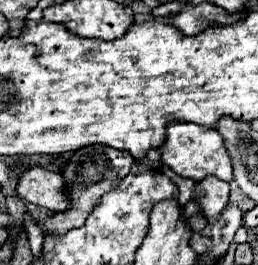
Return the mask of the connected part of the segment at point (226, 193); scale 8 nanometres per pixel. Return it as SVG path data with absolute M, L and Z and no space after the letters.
M208 177L196 183L194 187L194 199L200 201L204 215L208 219L216 219L226 209L228 197L230 197L230 185L220 179Z

